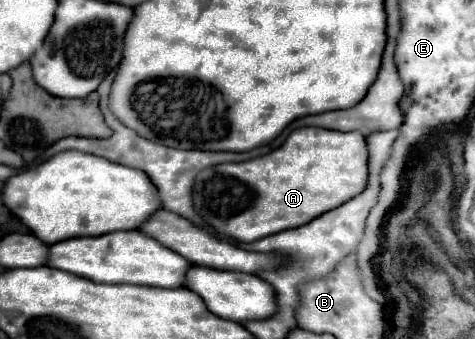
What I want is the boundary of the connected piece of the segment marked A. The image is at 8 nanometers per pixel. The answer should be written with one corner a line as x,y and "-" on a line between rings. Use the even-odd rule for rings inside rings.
299,128
289,134
283,146
267,156
239,164
219,164
199,172
193,188
195,210
221,234
239,242
255,242
265,236
299,228
323,212
351,200
367,186
367,140
361,132
335,132
323,128

